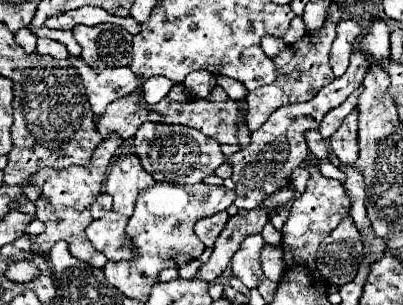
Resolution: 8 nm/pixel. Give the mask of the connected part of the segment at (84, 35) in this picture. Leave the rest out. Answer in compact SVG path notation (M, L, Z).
M103 23L95 27L77 25L73 29L75 39L83 47L83 59L93 69L127 67L131 63L133 35L119 25Z

